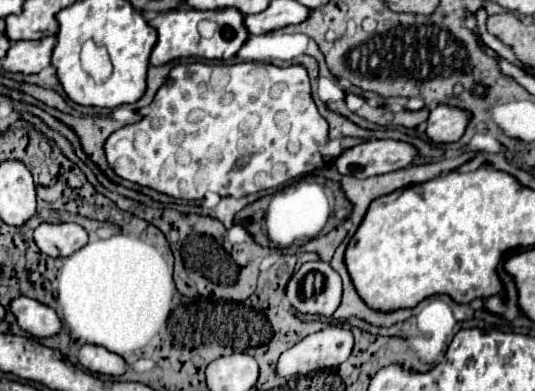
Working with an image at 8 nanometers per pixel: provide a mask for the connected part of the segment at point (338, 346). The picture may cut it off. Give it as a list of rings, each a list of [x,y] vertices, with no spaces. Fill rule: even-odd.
[[[328,325],[312,335],[306,335],[300,343],[280,355],[278,375],[306,375],[318,369],[338,367],[348,359],[354,347],[354,337],[348,327]]]

